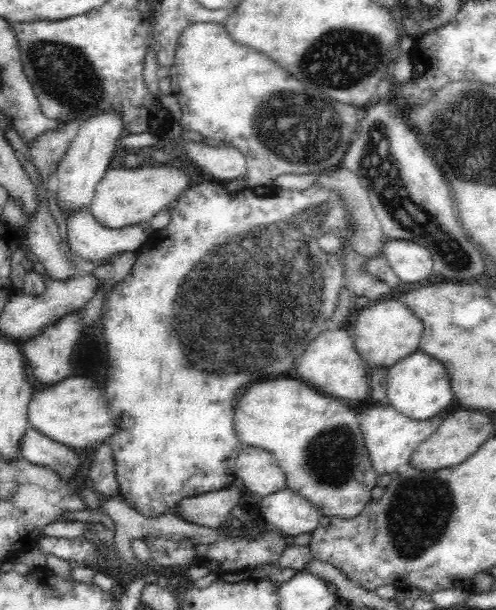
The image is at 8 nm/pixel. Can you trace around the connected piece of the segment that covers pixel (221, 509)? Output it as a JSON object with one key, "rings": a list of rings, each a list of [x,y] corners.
{"rings":[[[232,483],[218,491],[186,497],[178,501],[176,515],[190,523],[218,528],[230,517],[232,509],[240,505],[240,489],[240,483]]]}

